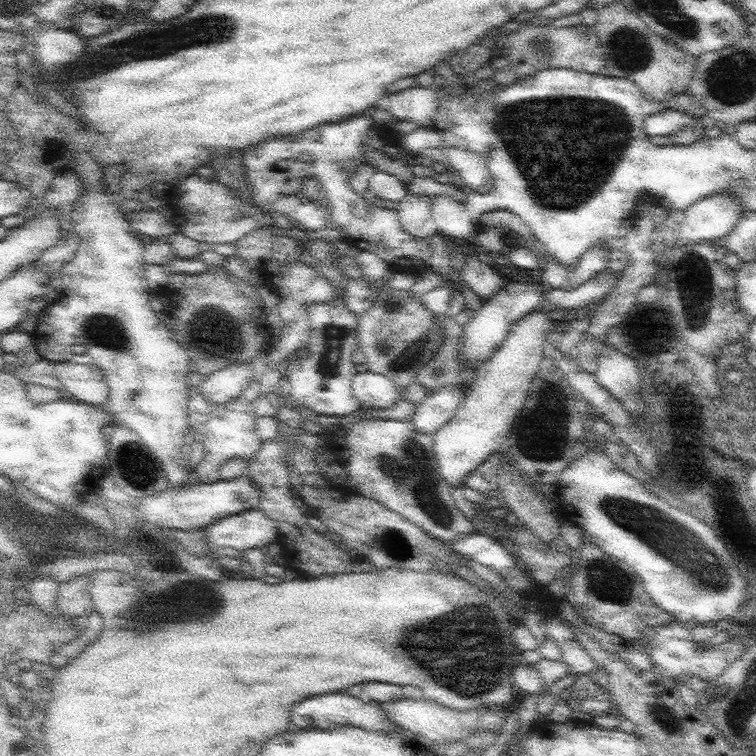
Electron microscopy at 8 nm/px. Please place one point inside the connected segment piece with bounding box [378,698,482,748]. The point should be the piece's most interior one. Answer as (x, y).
(441, 725)

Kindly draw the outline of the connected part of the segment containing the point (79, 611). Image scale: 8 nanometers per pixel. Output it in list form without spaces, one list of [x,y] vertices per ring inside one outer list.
[[[85,574],[79,577],[74,577],[71,581],[60,584],[60,592],[57,600],[57,607],[59,614],[75,619],[77,616],[88,616],[93,608],[92,595],[90,595],[90,588],[92,588],[92,577]]]

